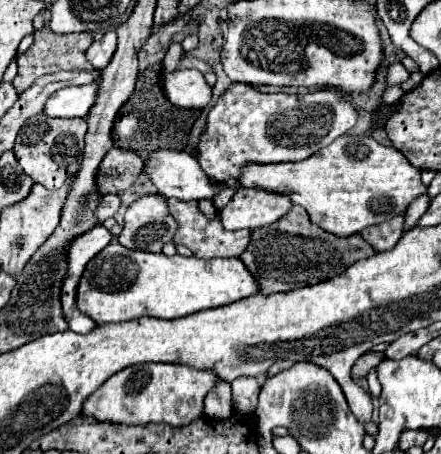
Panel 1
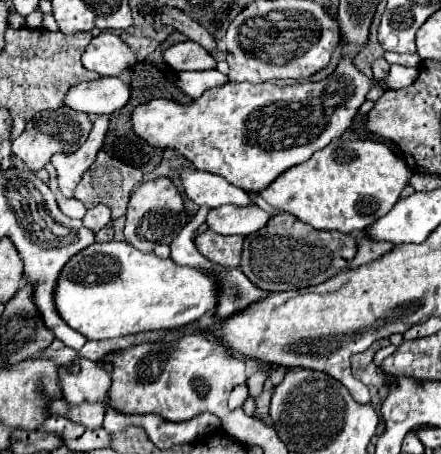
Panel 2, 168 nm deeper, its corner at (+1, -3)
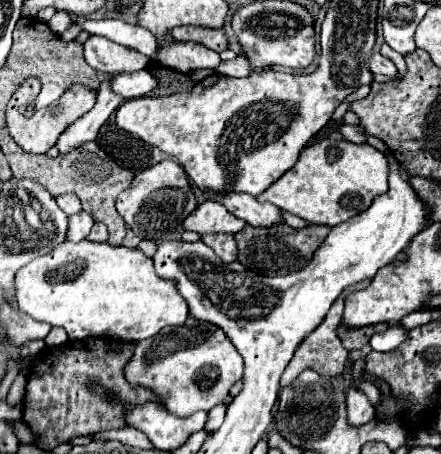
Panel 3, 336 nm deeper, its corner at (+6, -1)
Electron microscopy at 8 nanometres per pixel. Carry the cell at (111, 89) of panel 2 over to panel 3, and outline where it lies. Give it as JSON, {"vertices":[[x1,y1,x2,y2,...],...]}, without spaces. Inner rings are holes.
{"vertices":[[140,70,140,72,130,72,130,74,118,74,110,80,112,84,112,92,122,96,124,100,132,100,132,98,140,98,148,92,152,92,156,88,156,78,146,72,146,70]]}

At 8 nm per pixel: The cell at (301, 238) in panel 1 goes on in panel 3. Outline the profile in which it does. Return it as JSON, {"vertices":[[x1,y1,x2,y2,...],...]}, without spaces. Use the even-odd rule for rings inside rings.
{"vertices":[[288,224,284,226,244,226,236,234,238,242,238,262,246,266,252,272,266,274,266,276,284,276,290,272,296,272,304,268,310,260,312,254,320,248,324,238,328,236,330,228,328,226,306,226,302,230,294,230]]}

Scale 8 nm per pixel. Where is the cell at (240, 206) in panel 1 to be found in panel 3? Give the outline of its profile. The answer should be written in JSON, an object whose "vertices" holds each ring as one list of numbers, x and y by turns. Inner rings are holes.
{"vertices":[[202,202,186,220,184,228,202,234,216,234,216,232,226,232,226,234,236,234,246,226,246,222,240,222,240,218,232,216,222,204,218,202]]}

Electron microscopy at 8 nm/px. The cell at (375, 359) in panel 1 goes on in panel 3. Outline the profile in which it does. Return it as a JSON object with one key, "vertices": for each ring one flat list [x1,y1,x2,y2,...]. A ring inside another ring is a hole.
{"vertices":[[368,326,368,328,358,328,358,330,350,330,350,332,340,332,340,340,342,340,342,346,346,350,360,350,364,344,368,344,368,340,372,338,372,334,376,332,384,332,386,326]]}

